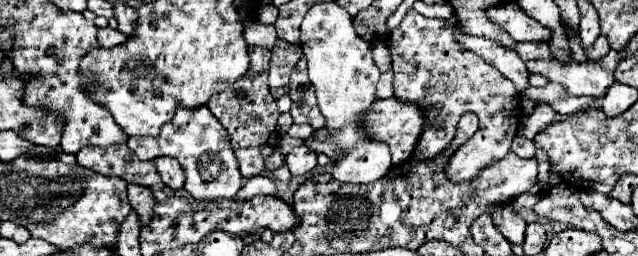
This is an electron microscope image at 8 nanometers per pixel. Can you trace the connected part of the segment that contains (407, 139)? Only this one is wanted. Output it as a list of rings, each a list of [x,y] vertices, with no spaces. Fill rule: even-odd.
[[[389,97],[371,107],[371,115],[367,115],[367,131],[371,131],[373,139],[383,139],[383,143],[391,147],[393,163],[399,165],[412,155],[424,122],[423,107]]]

